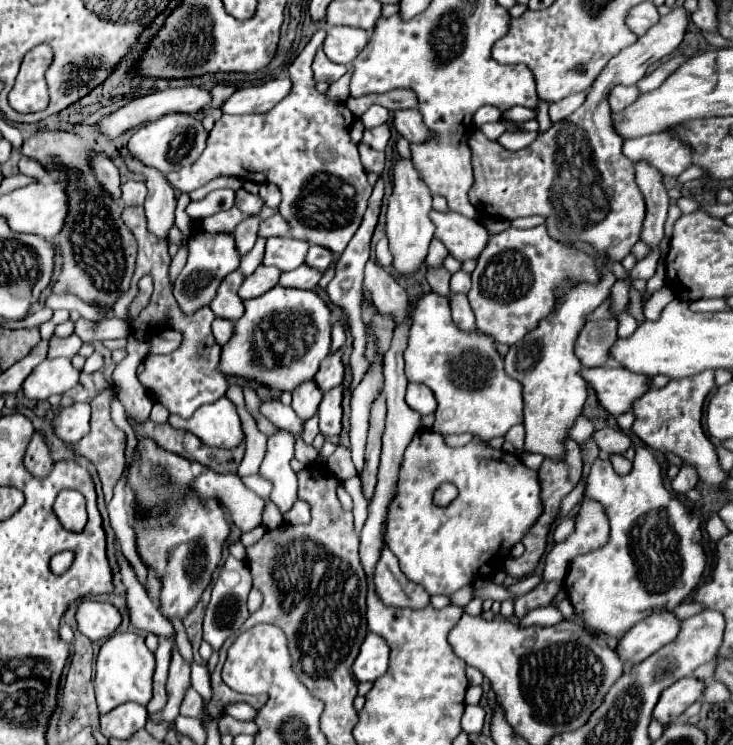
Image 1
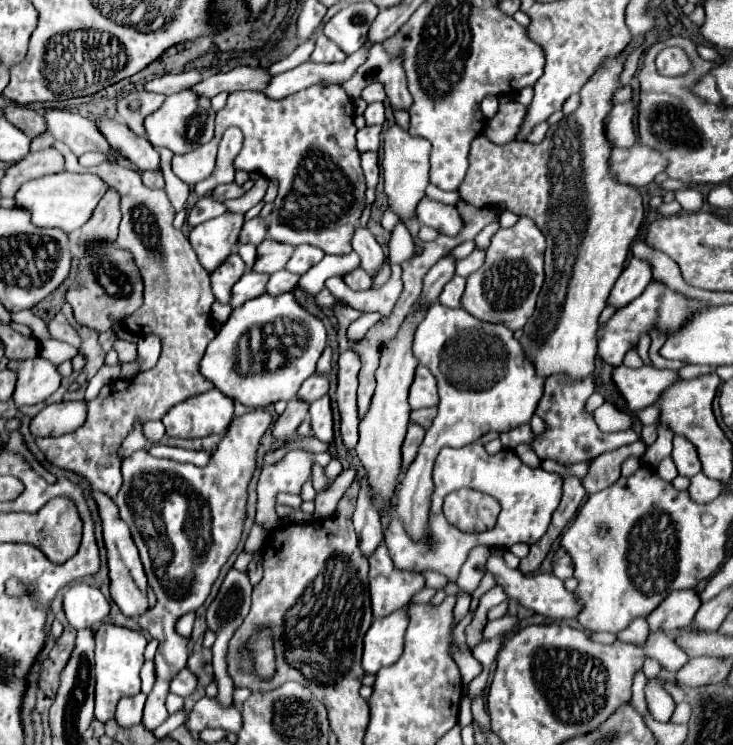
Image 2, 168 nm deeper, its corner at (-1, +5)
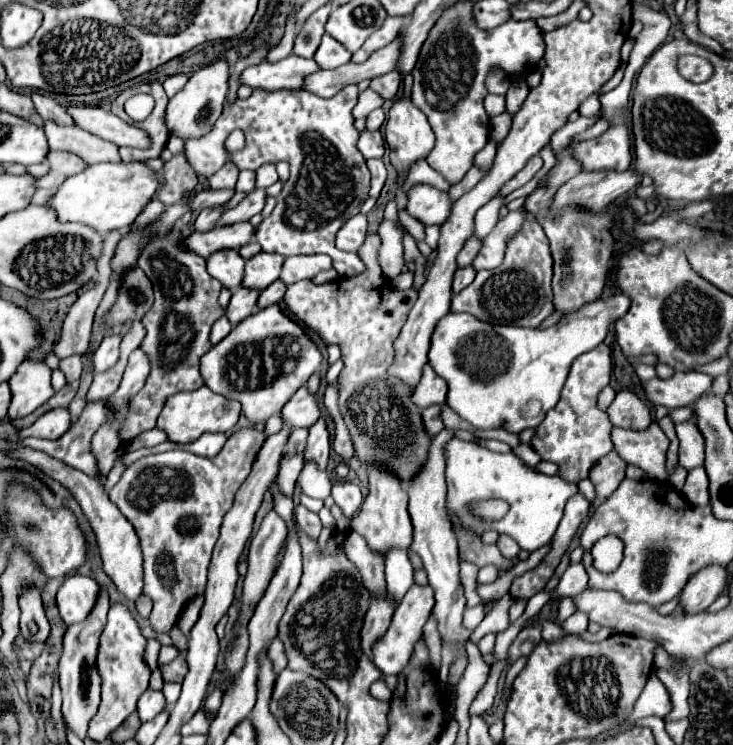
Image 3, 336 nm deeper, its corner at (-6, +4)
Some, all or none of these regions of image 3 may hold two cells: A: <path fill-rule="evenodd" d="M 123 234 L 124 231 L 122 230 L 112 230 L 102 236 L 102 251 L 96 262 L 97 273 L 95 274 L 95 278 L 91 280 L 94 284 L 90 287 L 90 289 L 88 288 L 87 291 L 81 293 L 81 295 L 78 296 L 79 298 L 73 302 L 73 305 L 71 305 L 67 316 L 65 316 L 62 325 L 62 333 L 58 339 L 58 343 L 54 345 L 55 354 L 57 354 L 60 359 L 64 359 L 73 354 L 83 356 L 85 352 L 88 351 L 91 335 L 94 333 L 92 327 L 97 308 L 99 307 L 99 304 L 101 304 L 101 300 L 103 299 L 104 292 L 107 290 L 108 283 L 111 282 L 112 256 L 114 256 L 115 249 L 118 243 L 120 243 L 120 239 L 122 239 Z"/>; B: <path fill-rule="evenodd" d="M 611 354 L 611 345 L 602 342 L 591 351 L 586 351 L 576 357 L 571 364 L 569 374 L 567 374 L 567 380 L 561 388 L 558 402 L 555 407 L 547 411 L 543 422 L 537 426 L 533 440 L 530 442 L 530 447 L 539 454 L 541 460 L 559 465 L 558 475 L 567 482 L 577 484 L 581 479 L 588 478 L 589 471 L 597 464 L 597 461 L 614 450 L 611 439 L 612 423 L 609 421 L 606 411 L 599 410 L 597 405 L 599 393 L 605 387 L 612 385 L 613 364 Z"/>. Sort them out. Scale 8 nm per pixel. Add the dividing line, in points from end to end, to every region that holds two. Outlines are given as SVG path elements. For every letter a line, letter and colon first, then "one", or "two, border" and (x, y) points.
A: one
B: one

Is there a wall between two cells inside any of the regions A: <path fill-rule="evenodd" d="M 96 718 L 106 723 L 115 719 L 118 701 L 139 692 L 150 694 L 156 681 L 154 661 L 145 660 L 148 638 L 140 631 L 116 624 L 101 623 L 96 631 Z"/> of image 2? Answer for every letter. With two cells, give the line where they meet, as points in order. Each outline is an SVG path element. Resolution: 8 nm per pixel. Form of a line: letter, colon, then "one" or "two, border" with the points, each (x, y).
A: two, border (145, 660), (138, 672), (140, 678), (139, 689), (141, 691)

